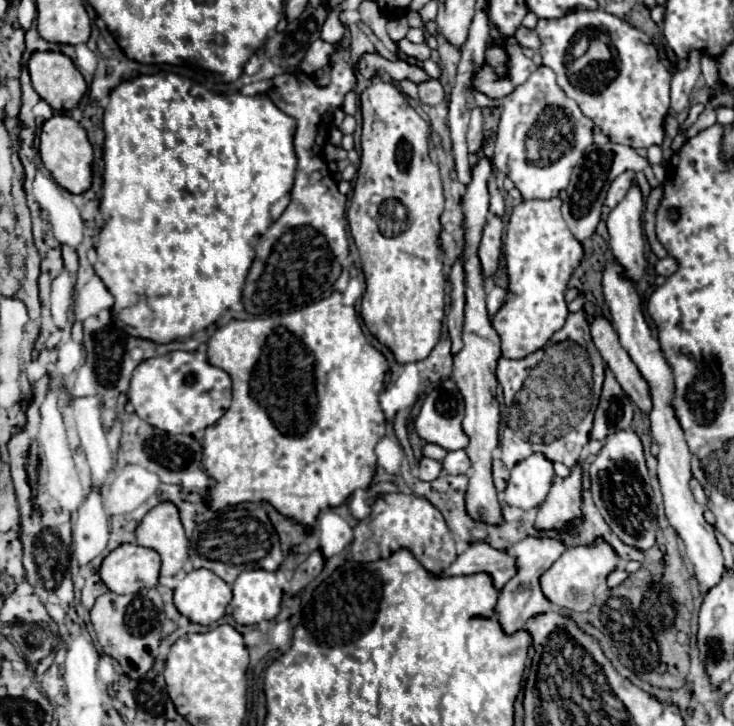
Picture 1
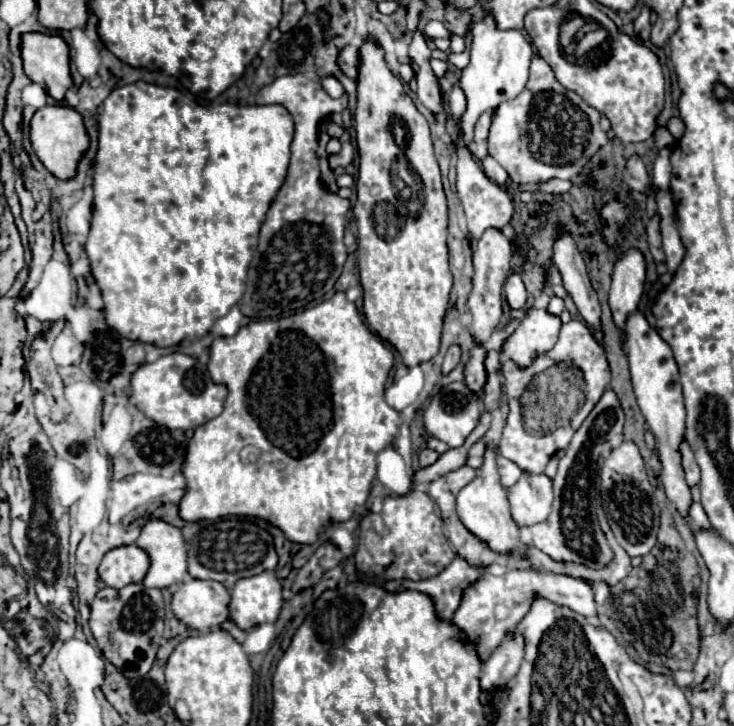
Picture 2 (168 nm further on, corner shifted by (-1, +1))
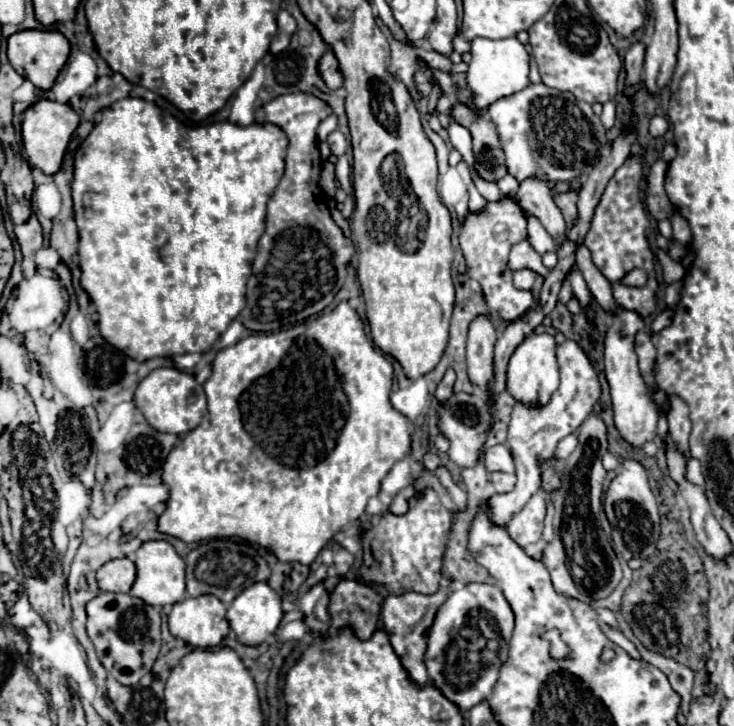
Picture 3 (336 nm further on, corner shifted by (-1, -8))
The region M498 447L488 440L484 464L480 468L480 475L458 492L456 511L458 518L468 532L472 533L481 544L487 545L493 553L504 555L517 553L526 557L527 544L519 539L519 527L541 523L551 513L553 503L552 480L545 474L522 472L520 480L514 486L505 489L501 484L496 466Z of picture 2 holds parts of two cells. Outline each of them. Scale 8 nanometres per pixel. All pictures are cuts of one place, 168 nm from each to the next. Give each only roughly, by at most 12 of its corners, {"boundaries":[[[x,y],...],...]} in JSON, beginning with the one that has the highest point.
{"boundaries":[[[488,440],[480,475],[458,492],[457,515],[481,544],[526,557]],[[522,472],[508,488],[516,525],[541,523],[551,513],[552,480]]]}

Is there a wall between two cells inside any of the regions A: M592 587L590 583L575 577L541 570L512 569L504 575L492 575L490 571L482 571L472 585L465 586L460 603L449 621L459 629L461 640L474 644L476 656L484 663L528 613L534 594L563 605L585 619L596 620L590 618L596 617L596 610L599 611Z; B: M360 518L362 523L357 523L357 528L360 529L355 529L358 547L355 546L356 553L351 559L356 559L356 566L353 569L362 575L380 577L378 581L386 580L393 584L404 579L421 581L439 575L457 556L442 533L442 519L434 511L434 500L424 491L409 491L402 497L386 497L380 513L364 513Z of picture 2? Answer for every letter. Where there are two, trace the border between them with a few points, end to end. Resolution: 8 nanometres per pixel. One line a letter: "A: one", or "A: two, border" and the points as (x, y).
A: one
B: one

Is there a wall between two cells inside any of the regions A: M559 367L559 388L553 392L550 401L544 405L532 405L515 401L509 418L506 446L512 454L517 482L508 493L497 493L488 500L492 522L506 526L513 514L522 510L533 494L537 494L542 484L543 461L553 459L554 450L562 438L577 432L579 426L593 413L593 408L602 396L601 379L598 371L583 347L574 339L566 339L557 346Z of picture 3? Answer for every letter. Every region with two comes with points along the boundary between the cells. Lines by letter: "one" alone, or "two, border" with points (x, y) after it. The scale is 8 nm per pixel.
A: one

